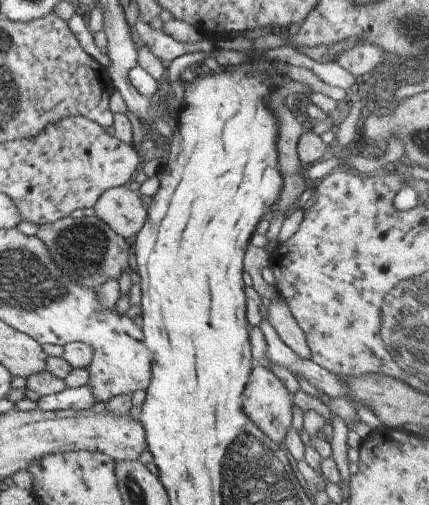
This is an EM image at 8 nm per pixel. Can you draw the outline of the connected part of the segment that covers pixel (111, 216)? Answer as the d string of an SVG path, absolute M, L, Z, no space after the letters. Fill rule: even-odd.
M124 186L103 191L92 208L114 233L127 241L142 227L147 214L139 194Z

